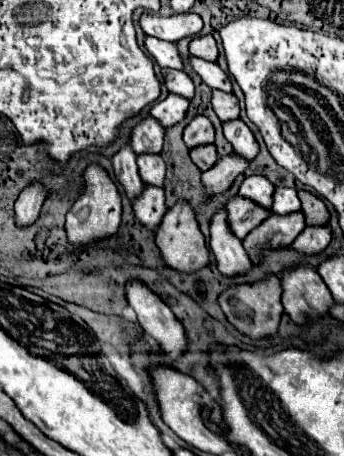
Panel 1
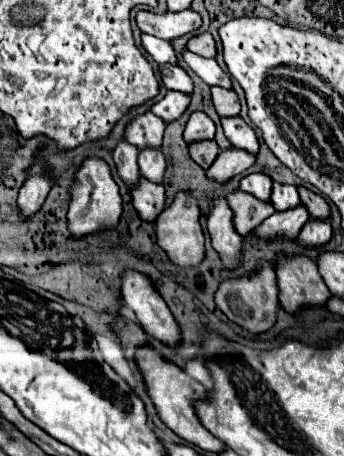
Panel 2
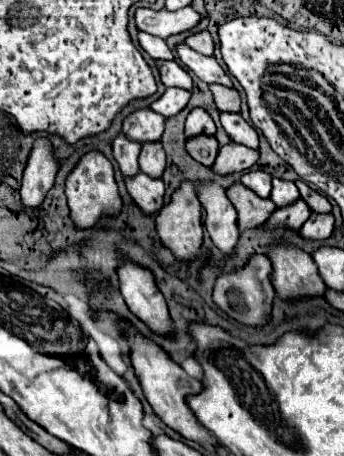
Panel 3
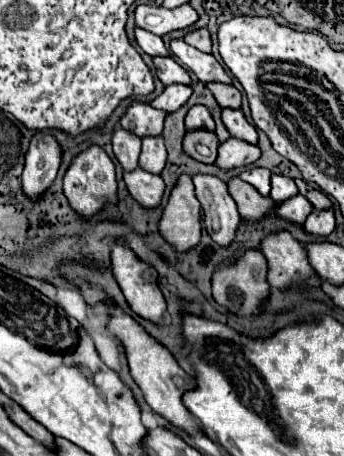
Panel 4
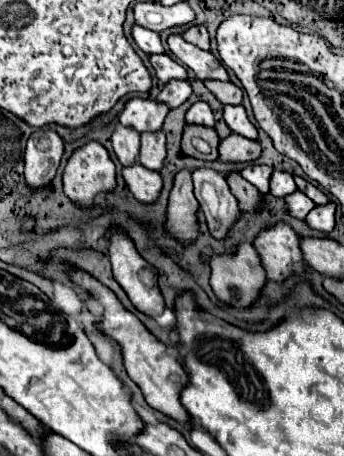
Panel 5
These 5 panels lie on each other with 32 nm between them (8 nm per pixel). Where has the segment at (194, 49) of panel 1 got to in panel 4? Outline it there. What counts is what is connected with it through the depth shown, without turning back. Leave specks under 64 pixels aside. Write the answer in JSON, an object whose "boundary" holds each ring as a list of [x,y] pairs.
{"boundary":[[[200,28],[200,30],[192,30],[192,32],[188,32],[186,38],[184,38],[184,42],[190,44],[190,46],[194,46],[194,48],[200,50],[200,52],[206,52],[206,54],[212,52],[212,40],[210,40],[210,34],[208,34],[206,28]]]}

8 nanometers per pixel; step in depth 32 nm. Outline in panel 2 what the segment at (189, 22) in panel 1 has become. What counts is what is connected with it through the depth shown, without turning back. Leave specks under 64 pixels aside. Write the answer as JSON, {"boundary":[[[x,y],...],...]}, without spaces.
{"boundary":[[[144,10],[136,16],[136,22],[144,34],[152,34],[162,40],[180,38],[202,26],[202,18],[194,10],[168,12],[168,14],[156,14],[156,12]]]}

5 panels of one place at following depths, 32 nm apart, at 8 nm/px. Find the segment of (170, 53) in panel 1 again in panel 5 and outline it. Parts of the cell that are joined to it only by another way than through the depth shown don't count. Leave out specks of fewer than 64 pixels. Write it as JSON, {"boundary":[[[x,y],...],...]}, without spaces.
{"boundary":[[[134,26],[132,28],[132,36],[136,40],[136,44],[146,52],[146,54],[164,54],[164,46],[162,46],[162,40],[156,32],[152,30],[146,30],[142,26]]]}

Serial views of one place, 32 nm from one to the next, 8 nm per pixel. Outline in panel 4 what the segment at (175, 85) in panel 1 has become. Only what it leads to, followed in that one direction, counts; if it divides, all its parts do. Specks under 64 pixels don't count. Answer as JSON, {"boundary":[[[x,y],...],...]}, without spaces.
{"boundary":[[[154,58],[154,66],[158,70],[158,78],[162,80],[164,86],[168,84],[184,84],[184,86],[192,86],[192,78],[190,74],[172,58]]]}

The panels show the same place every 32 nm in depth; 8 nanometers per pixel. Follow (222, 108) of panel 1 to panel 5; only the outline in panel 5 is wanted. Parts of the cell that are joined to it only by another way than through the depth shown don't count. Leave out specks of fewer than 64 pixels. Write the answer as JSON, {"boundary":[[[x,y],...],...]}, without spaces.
{"boundary":[[[206,80],[206,88],[222,102],[222,104],[232,104],[238,106],[242,102],[242,90],[234,86],[232,82],[220,82],[220,80]]]}

